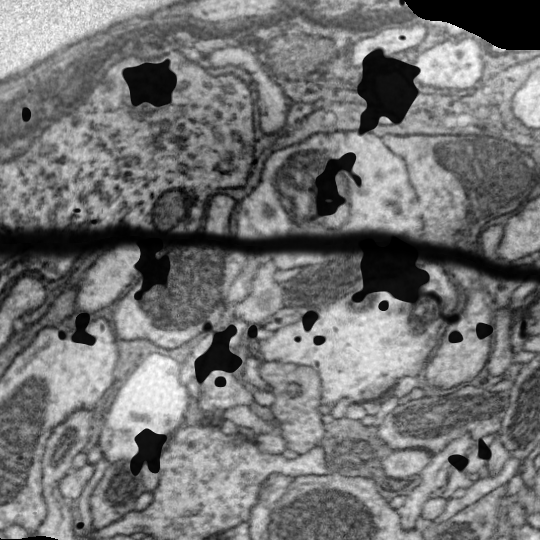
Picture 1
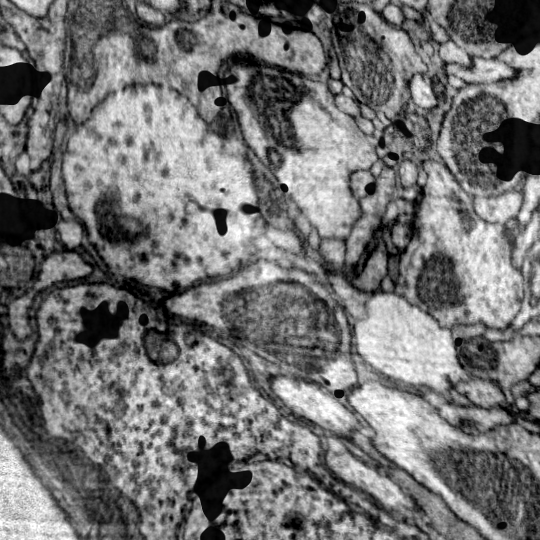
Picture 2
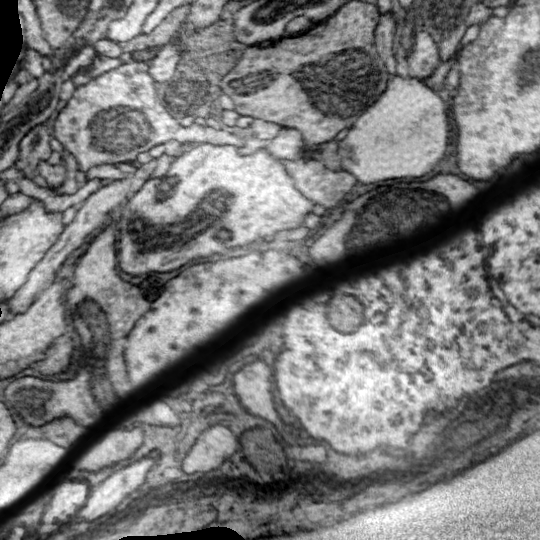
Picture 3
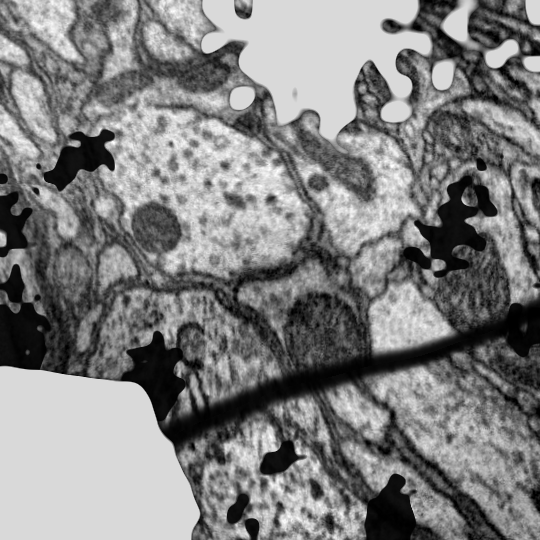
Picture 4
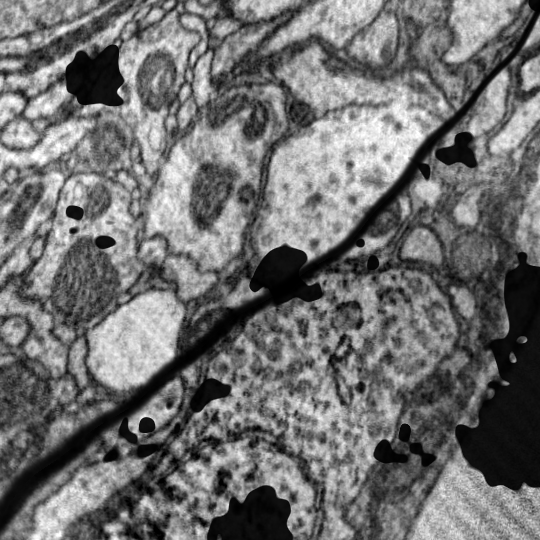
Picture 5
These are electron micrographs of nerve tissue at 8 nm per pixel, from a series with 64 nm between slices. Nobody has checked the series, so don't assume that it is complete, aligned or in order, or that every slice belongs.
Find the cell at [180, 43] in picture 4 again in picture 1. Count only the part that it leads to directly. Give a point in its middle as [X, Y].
[489, 239]

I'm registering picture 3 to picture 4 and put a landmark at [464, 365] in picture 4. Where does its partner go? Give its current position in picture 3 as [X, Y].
[453, 79]

